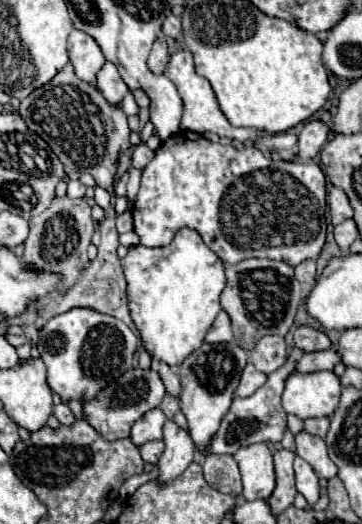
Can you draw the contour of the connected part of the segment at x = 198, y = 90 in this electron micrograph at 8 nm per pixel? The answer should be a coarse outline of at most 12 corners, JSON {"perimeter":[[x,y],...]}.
{"perimeter":[[192,54],[170,56],[166,76],[184,100],[182,130],[254,142],[222,114],[210,82],[194,72]]}

